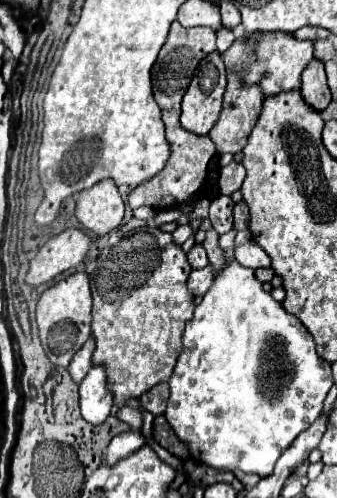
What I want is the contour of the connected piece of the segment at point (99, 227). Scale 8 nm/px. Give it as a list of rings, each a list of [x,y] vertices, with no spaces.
[[[112,179],[78,193],[76,219],[94,235],[106,235],[122,223],[124,201]]]

